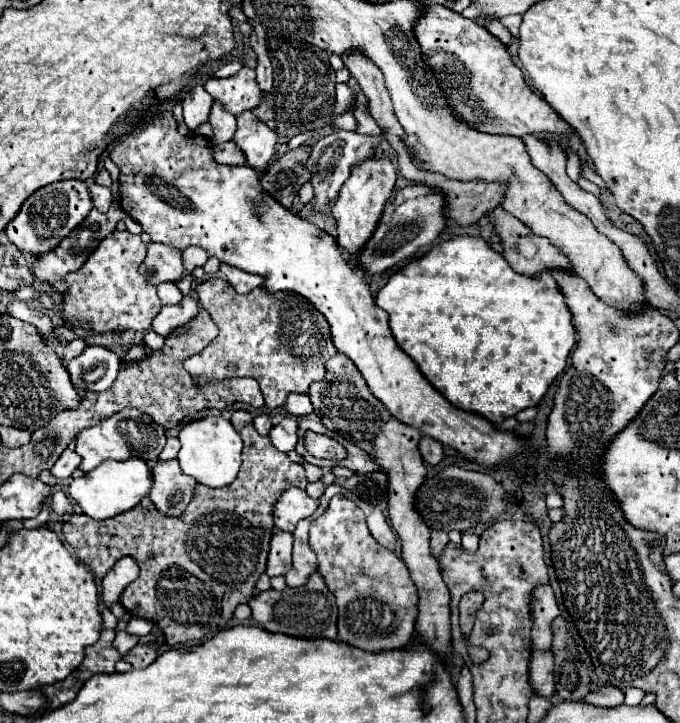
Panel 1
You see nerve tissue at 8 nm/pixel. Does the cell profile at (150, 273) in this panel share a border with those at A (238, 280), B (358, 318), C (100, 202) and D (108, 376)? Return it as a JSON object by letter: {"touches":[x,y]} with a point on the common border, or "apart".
{"A":"apart","B":{"touches":[166,245]},"C":"apart","D":"apart"}

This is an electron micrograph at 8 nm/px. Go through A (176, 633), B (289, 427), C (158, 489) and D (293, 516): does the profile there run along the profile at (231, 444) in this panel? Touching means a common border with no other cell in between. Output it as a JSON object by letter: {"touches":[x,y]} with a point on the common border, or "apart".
{"A":{"touches":[241,460]},"B":"apart","C":{"touches":[186,473]},"D":"apart"}

